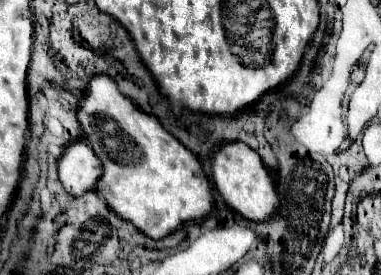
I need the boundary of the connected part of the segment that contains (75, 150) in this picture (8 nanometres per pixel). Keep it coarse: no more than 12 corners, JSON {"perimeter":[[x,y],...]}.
{"perimeter":[[85,142],[59,158],[59,180],[71,196],[93,190],[101,160]]}

